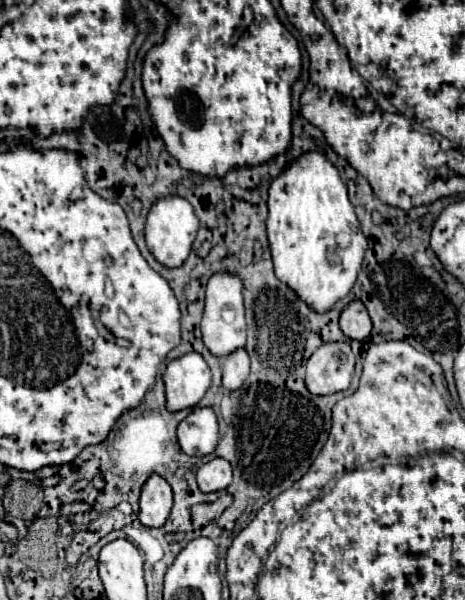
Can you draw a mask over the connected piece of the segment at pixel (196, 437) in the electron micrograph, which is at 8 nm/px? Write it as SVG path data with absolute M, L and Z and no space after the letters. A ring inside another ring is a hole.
M196 407L178 425L178 443L186 455L204 457L218 445L218 419L210 407Z

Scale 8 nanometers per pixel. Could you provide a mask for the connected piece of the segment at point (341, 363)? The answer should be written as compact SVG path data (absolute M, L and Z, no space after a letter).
M322 343L306 363L306 387L314 395L332 395L350 387L354 355L350 343Z

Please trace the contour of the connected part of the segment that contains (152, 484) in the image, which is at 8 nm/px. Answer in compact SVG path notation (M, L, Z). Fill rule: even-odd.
M152 475L144 487L139 500L138 518L146 527L162 527L172 509L172 489L160 475Z

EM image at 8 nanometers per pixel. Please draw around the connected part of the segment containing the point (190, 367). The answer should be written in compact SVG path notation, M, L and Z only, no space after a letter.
M186 353L168 363L164 383L168 411L190 409L196 407L208 391L212 373L200 353Z

